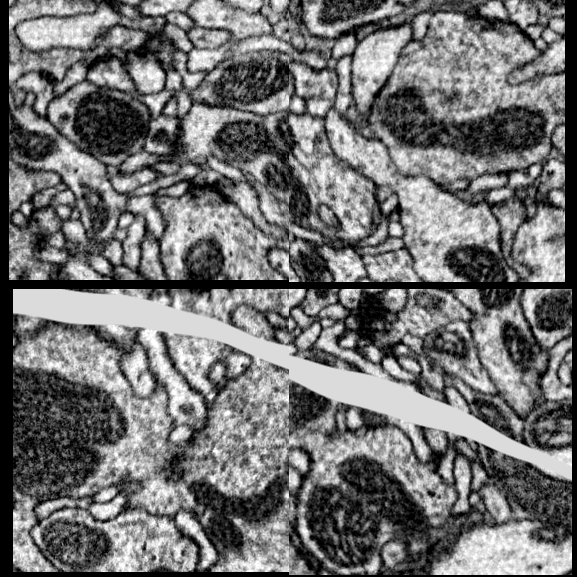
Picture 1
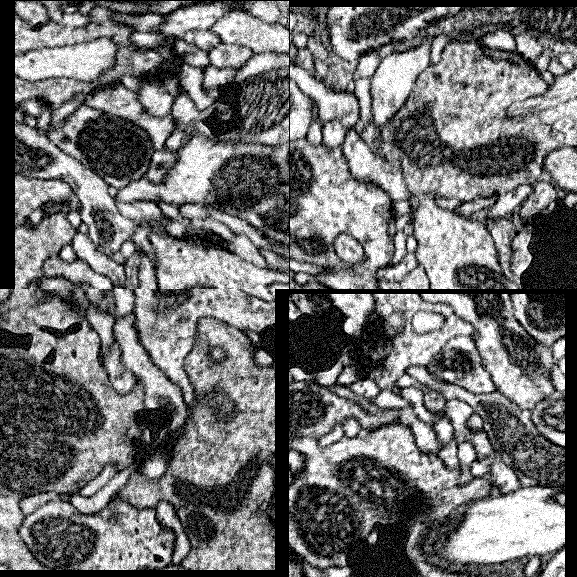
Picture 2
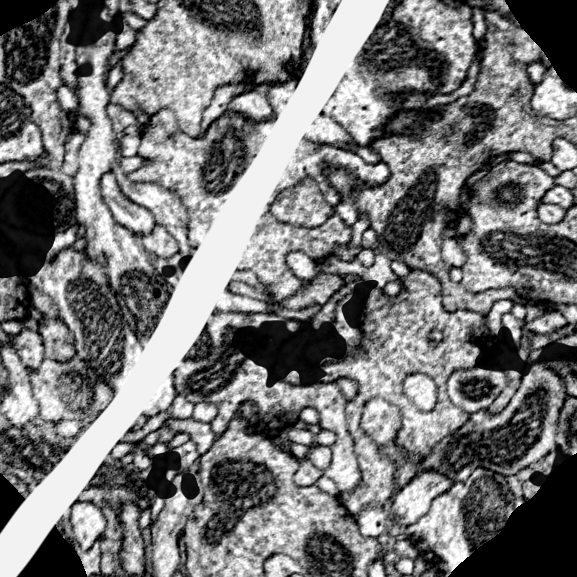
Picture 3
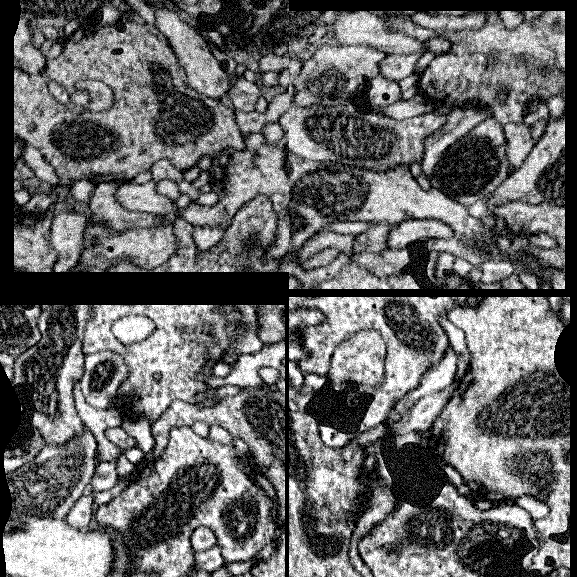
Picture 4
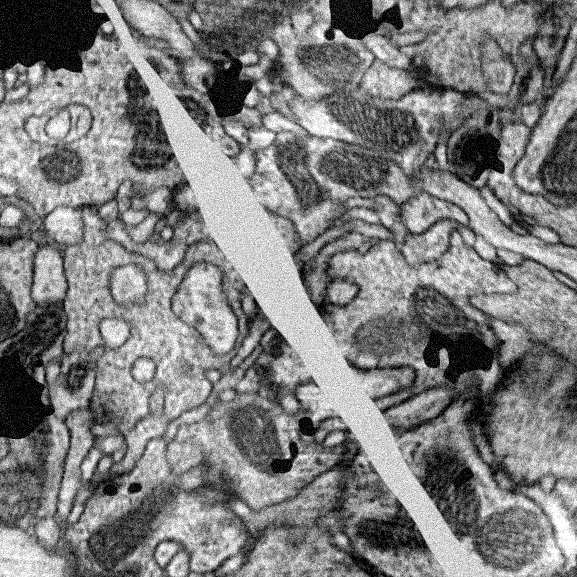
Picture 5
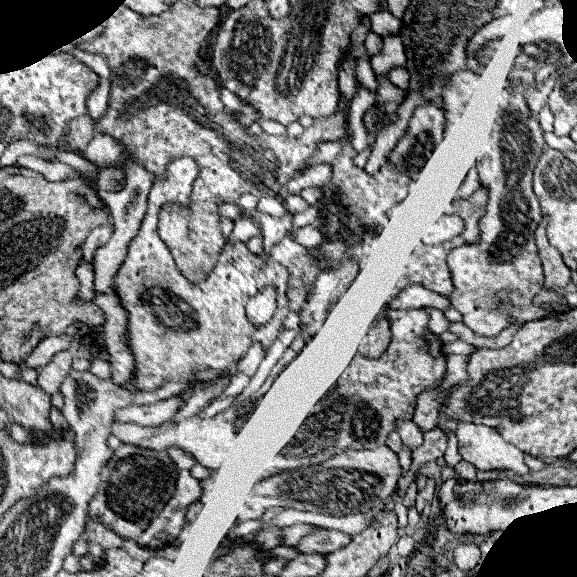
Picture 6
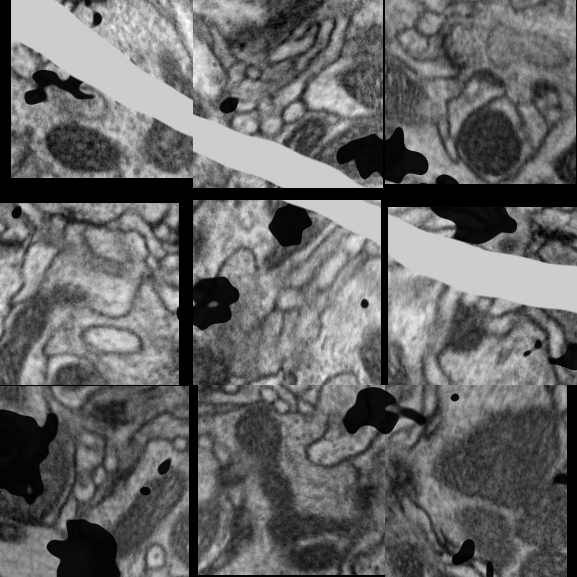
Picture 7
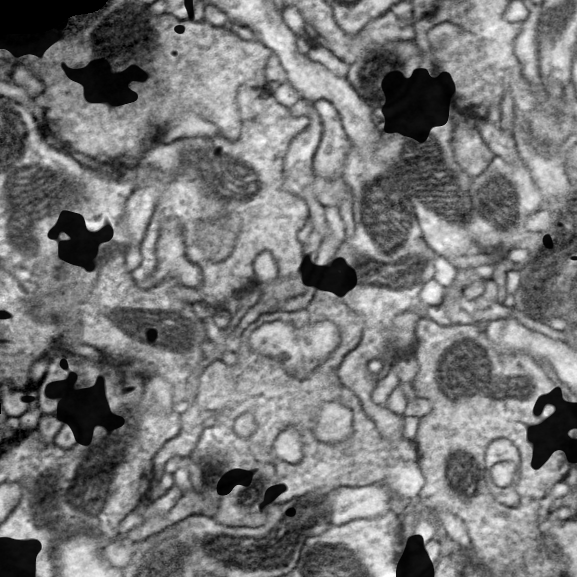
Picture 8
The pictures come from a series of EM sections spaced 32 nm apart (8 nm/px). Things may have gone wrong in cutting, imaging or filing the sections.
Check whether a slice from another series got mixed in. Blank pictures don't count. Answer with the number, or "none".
none

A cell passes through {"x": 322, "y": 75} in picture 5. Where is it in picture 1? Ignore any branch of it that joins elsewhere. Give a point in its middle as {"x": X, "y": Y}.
{"x": 207, "y": 13}

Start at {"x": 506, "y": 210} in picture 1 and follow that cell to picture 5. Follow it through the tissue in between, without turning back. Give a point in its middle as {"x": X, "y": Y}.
{"x": 50, "y": 284}

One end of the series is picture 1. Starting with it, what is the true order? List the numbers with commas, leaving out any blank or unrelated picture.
1, 2, 6, 7, 4, 3, 8, 5

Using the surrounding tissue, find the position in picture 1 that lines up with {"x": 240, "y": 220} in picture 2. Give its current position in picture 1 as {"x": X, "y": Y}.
{"x": 245, "y": 175}

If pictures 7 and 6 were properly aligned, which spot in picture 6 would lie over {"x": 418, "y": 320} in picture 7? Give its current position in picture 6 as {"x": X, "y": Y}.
{"x": 147, "y": 345}

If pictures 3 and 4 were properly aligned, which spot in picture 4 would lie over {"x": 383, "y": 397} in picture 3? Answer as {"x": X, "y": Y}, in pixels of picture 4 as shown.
{"x": 172, "y": 260}

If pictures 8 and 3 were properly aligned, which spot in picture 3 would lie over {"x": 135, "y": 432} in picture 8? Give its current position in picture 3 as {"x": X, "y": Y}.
{"x": 501, "y": 258}

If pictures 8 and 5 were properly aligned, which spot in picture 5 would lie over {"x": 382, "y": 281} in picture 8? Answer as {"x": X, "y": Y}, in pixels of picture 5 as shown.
{"x": 294, "y": 179}

